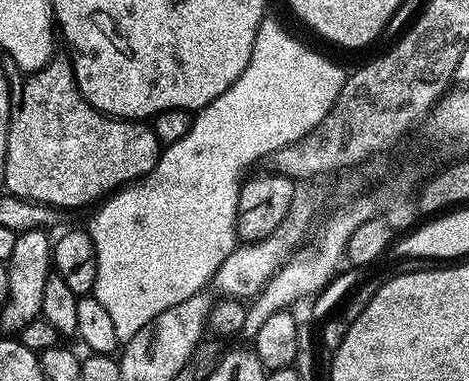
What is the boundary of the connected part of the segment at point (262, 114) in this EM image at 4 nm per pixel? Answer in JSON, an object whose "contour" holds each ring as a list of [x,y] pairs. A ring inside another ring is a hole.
{"contour":[[[271,19],[263,20],[257,31],[257,39],[253,43],[253,55],[249,59],[245,71],[241,71],[239,78],[225,92],[217,95],[217,99],[213,99],[213,103],[209,103],[205,108],[194,114],[185,139],[177,139],[177,143],[166,146],[160,152],[153,171],[146,173],[138,181],[132,181],[131,184],[122,186],[118,191],[110,194],[94,210],[96,213],[92,215],[91,225],[89,224],[89,232],[97,255],[97,279],[95,280],[93,295],[101,303],[101,307],[105,307],[105,311],[109,311],[109,316],[113,319],[113,327],[117,330],[117,339],[120,343],[126,343],[133,339],[133,335],[136,335],[137,331],[141,331],[146,324],[155,319],[157,315],[161,315],[166,308],[174,307],[177,303],[189,299],[190,296],[204,292],[212,284],[214,273],[218,271],[221,263],[228,259],[230,253],[237,246],[237,238],[239,237],[239,227],[237,225],[239,187],[245,180],[245,174],[248,172],[246,169],[254,161],[261,160],[266,153],[267,156],[274,155],[281,147],[285,147],[287,145],[287,133],[303,134],[303,129],[308,129],[311,133],[329,115],[333,103],[339,98],[339,88],[341,87],[339,84],[341,73],[335,73],[335,64],[334,60],[326,61],[321,54],[306,49],[297,38],[290,37],[277,22],[271,21]]]}

